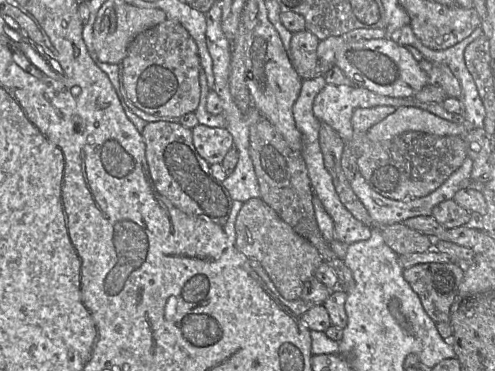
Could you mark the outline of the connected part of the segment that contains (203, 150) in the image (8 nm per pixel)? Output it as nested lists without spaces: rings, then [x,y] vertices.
[[[198,124],[191,132],[196,151],[210,165],[220,164],[234,146],[233,138],[226,128]]]

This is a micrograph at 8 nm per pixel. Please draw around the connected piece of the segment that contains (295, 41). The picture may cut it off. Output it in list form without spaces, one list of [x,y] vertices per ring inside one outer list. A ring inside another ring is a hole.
[[[307,30],[292,35],[288,56],[294,70],[302,80],[310,80],[318,75],[319,42],[319,39]]]

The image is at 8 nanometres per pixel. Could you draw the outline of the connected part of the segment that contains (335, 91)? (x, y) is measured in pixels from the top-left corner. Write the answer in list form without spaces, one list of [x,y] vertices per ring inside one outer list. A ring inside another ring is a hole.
[[[327,84],[320,93],[315,97],[313,103],[313,114],[320,121],[331,126],[338,135],[346,142],[353,137],[354,130],[352,127],[352,115],[355,109],[371,108],[377,106],[393,106],[393,107],[416,107],[435,114],[436,116],[449,120],[451,122],[464,122],[461,115],[451,113],[445,110],[442,104],[422,103],[414,98],[393,98],[374,93],[362,86],[356,85],[331,85]]]

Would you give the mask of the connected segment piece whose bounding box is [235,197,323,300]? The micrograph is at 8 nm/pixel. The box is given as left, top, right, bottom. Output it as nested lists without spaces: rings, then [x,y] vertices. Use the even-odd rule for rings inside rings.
[[[260,197],[243,203],[235,220],[235,247],[249,259],[257,260],[281,296],[287,300],[297,299],[304,282],[314,276],[323,262],[318,250],[305,238],[297,234],[290,225]]]

